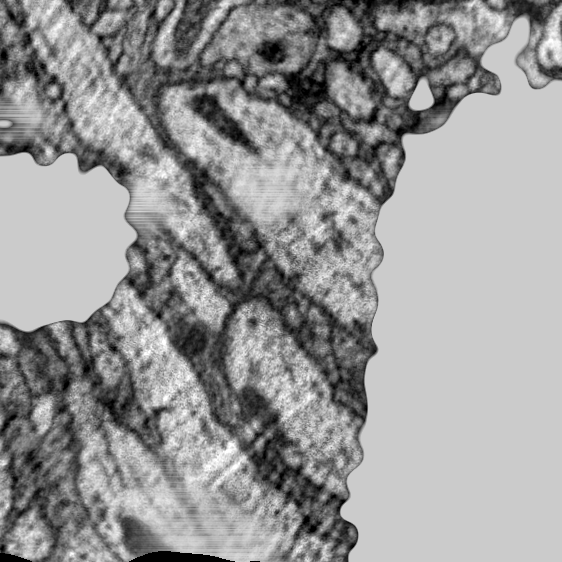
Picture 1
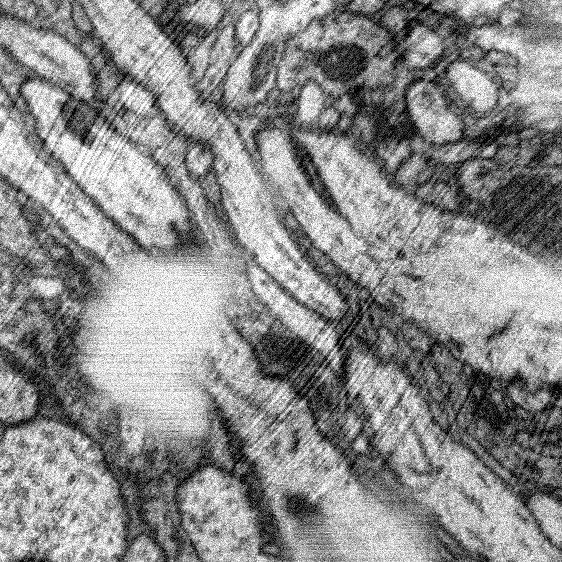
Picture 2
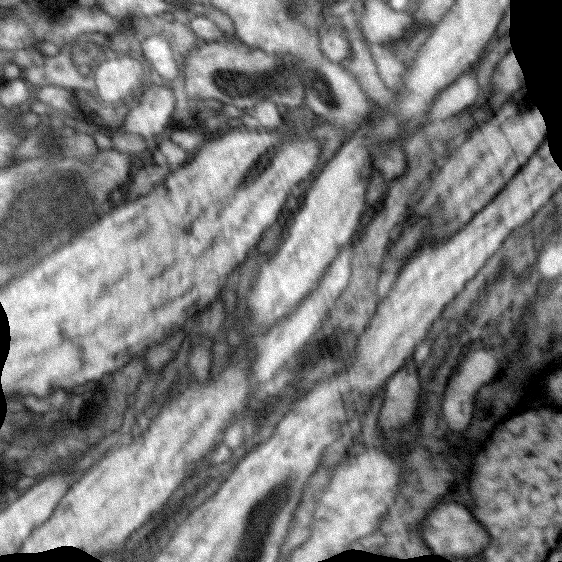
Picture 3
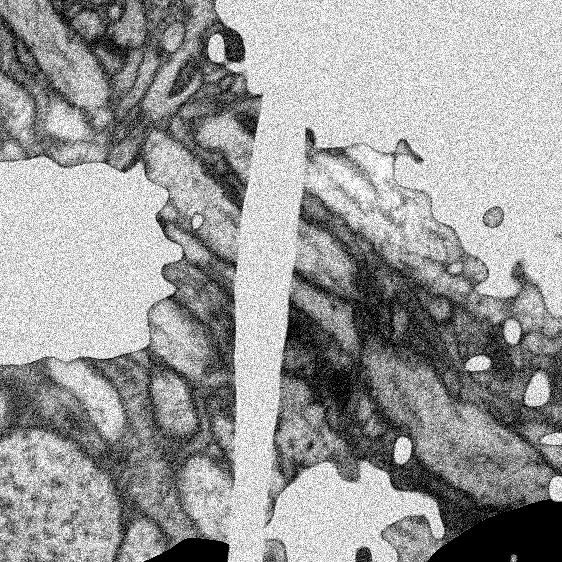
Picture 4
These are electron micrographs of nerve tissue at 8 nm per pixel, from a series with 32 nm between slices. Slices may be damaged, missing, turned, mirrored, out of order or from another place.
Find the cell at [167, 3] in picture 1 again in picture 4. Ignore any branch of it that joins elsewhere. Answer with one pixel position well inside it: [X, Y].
[173, 38]

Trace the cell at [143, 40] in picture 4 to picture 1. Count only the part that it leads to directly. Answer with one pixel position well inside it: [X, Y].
[119, 0]

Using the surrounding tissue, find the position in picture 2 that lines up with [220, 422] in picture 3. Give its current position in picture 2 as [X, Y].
[367, 408]

